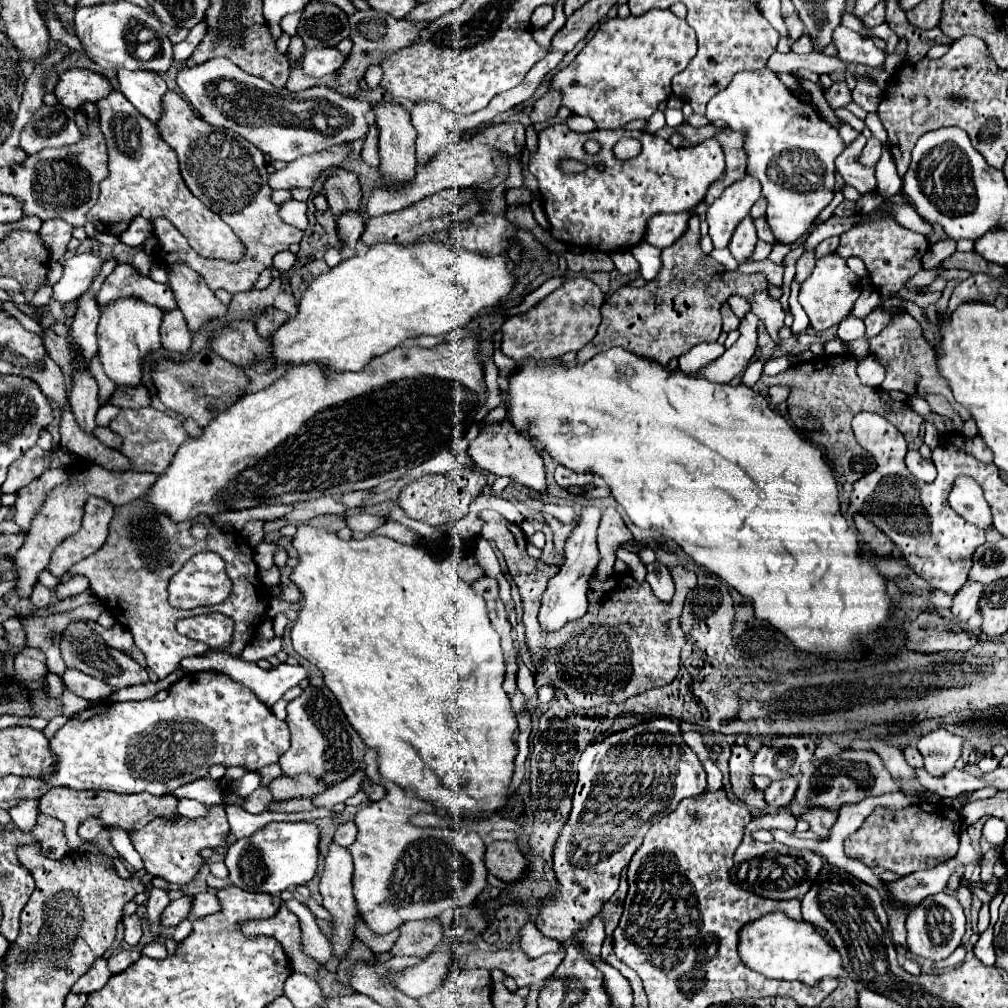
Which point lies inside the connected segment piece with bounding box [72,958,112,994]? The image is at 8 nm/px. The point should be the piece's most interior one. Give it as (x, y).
(97, 976)

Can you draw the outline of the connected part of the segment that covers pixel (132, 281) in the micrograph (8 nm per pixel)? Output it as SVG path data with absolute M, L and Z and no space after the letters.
M118 264L114 272L104 280L100 292L96 294L98 304L106 306L116 298L122 296L136 296L150 304L156 304L158 308L172 310L176 308L172 290L168 284L158 284L152 278L140 274L132 264Z

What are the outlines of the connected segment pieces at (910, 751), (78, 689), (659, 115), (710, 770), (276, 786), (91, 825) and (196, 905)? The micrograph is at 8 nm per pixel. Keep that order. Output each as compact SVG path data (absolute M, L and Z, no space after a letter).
M914 746L904 748L904 758L906 758L908 766L912 766L912 768L920 768L922 766L922 756L918 754L918 748L914 748Z
M66 670L62 680L70 692L74 692L76 696L86 698L86 700L98 700L98 698L106 698L112 694L112 688L108 688L108 684L104 684L102 680L96 680L84 672Z
M657 110L648 120L646 132L650 134L656 133L660 128L665 126L665 116L660 110Z
M712 760L704 762L704 770L708 774L708 788L710 790L718 790L722 786L722 772L718 770L718 766L714 766Z
M280 776L268 784L268 790L272 792L272 798L276 802L284 802L290 798L314 798L316 794L322 794L326 788L330 788L326 780L316 780L316 776Z
M88 820L88 822L84 822L84 824L78 828L78 836L80 836L82 840L90 842L90 840L96 838L96 834L98 834L100 830L102 830L102 826L98 826L96 820Z
M204 892L204 894L192 896L192 912L190 912L192 918L202 918L202 916L214 914L214 912L218 912L218 910L220 910L220 904L218 904L216 894Z

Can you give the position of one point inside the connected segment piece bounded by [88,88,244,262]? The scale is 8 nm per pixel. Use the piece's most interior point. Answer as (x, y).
(144, 180)

